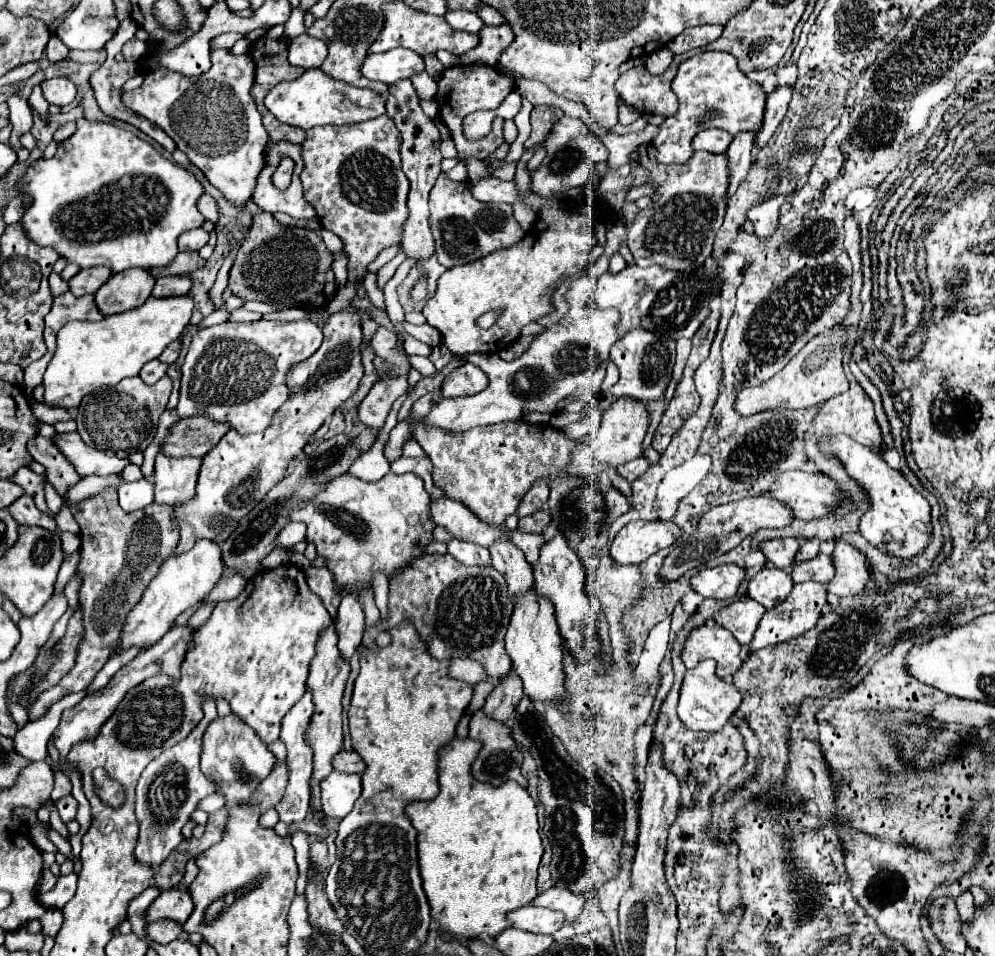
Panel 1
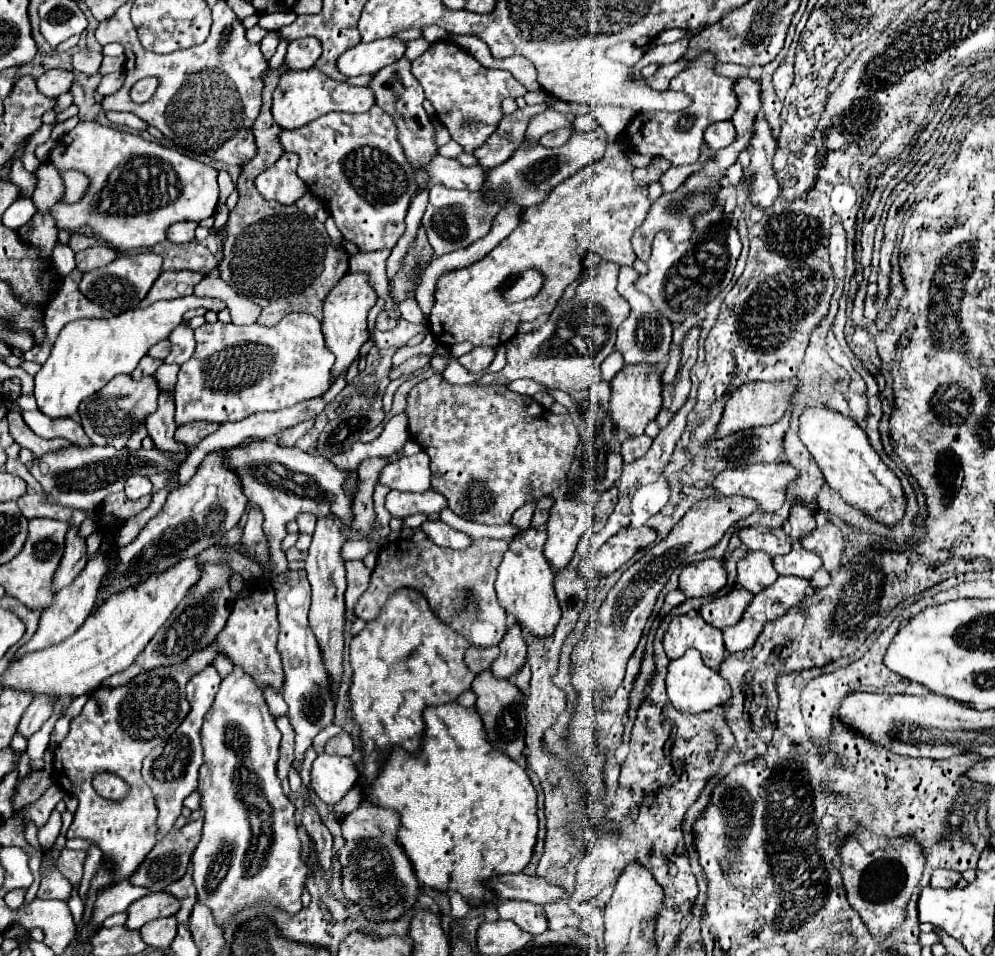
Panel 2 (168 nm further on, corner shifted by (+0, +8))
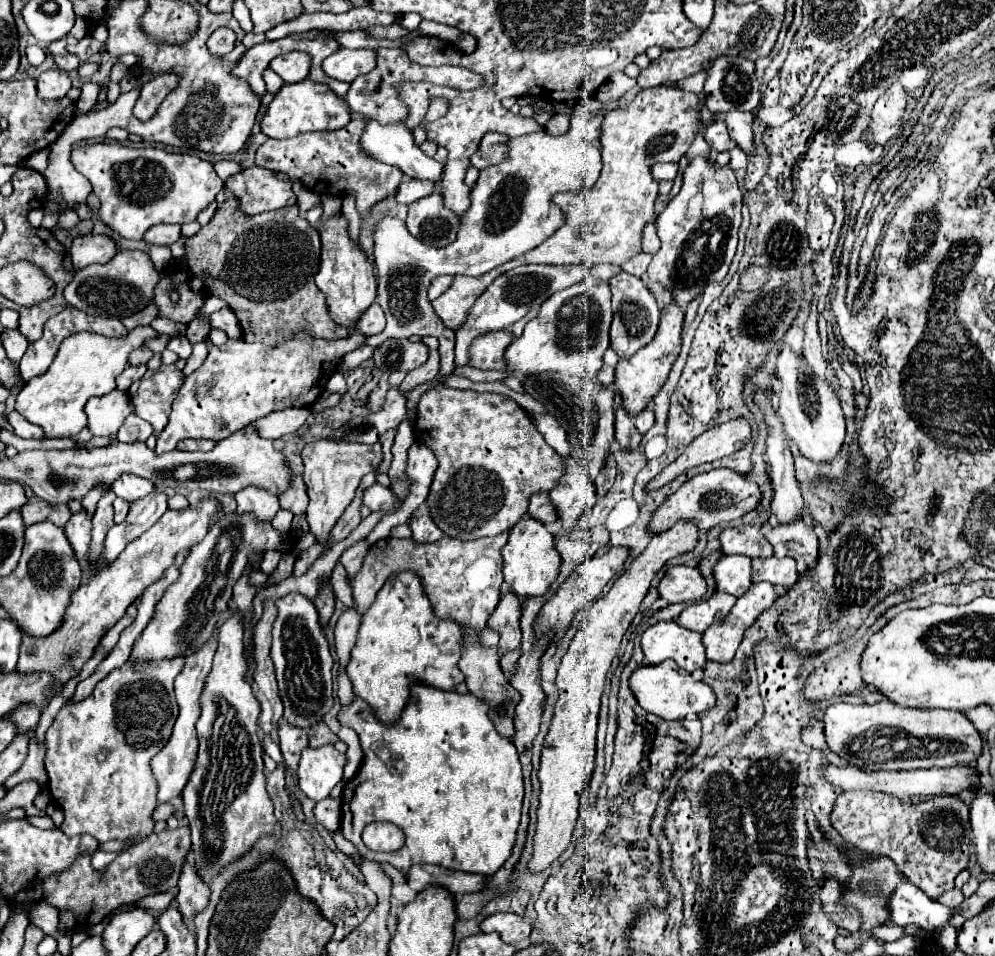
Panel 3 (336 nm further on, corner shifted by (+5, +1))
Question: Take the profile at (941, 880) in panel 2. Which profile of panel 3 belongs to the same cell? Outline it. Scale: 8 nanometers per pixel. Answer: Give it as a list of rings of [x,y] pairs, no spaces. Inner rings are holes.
[[[842,792],[832,808],[832,826],[864,852],[890,856],[904,876],[926,894],[954,890],[954,878],[968,866],[970,814],[958,796],[936,796],[928,802],[906,804],[882,792]]]

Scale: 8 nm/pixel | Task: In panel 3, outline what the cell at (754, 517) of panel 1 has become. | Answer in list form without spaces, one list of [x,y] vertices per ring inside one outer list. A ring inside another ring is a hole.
[[[682,520],[666,532],[660,532],[652,538],[646,550],[634,558],[628,570],[614,582],[610,592],[594,602],[594,606],[586,612],[586,622],[578,624],[576,636],[568,652],[562,658],[556,686],[558,686],[558,702],[554,706],[554,718],[542,748],[540,762],[540,808],[536,822],[536,838],[534,838],[534,856],[530,860],[530,868],[534,872],[550,866],[570,844],[572,832],[578,820],[580,796],[594,772],[596,762],[596,730],[598,730],[598,714],[600,714],[600,698],[604,694],[606,674],[610,670],[612,660],[618,654],[622,636],[630,628],[634,616],[640,612],[640,604],[650,590],[652,580],[664,568],[664,564],[676,556],[688,554],[696,548],[700,538],[700,530],[692,520]]]

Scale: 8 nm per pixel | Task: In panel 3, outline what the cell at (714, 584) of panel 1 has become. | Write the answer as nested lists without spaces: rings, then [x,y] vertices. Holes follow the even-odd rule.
[[[674,566],[666,570],[660,586],[660,598],[674,602],[696,602],[706,594],[706,580],[696,566]]]

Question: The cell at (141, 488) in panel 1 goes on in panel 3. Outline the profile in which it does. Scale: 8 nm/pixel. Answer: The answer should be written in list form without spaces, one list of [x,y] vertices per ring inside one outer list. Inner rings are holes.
[[[124,476],[124,478],[120,478],[120,482],[114,482],[112,490],[114,490],[116,496],[124,498],[126,502],[134,502],[134,500],[138,500],[138,498],[148,496],[148,494],[154,490],[154,486],[152,486],[152,482],[148,482],[148,480],[144,480],[144,478]]]

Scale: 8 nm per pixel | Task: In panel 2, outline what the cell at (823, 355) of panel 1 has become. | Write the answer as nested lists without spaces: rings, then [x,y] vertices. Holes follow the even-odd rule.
[[[785,381],[785,383],[749,383],[739,387],[727,401],[723,417],[717,425],[717,433],[715,439],[721,439],[725,435],[733,435],[737,431],[745,431],[745,429],[753,429],[753,427],[763,427],[763,425],[771,425],[775,421],[781,419],[781,415],[785,411],[789,411],[791,407],[791,395],[797,389],[797,381]]]

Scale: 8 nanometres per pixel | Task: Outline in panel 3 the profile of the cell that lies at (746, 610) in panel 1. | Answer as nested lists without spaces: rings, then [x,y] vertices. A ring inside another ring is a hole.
[[[716,590],[716,594],[712,598],[690,604],[678,616],[678,624],[686,626],[688,630],[694,630],[694,632],[706,632],[708,626],[724,620],[730,614],[734,604],[736,604],[736,596],[726,594],[722,590]]]

